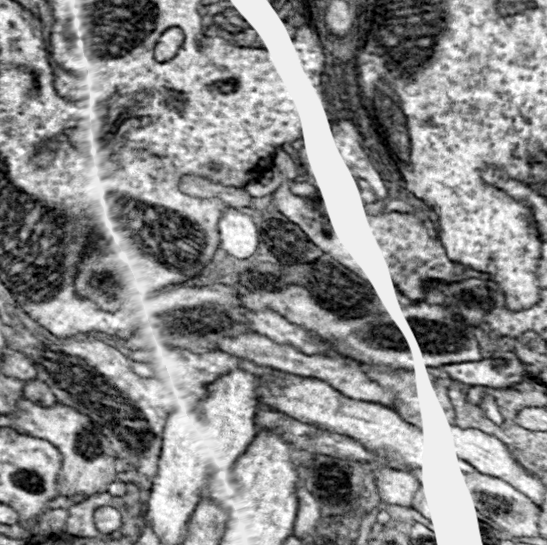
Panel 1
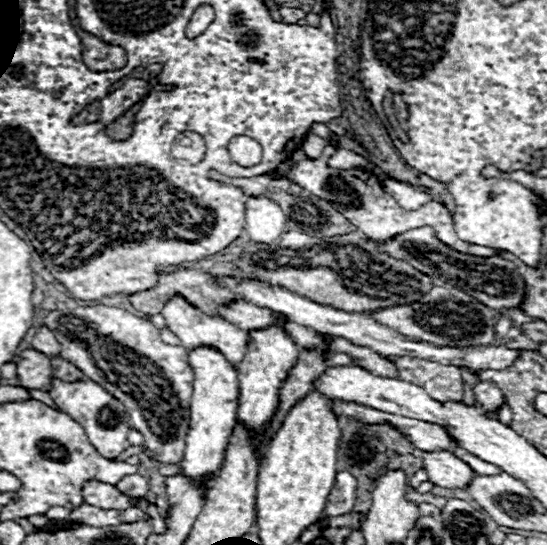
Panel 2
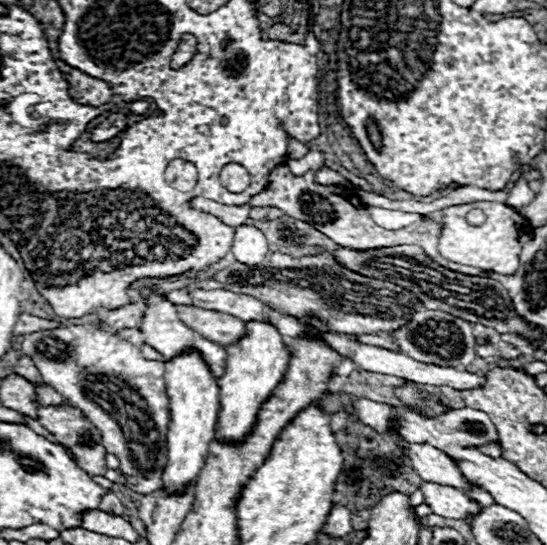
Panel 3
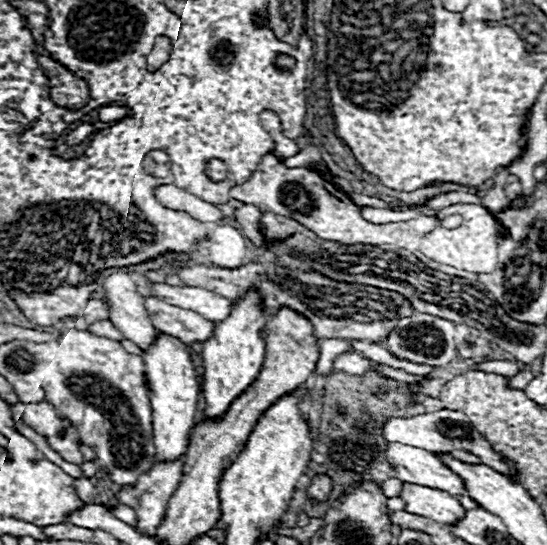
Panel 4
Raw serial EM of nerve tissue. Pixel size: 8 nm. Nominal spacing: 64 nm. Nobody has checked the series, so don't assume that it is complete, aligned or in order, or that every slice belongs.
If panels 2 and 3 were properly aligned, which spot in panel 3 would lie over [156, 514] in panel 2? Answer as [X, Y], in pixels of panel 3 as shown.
[133, 540]

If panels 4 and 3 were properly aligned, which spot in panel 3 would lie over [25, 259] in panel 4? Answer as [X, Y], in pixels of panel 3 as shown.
[57, 245]

